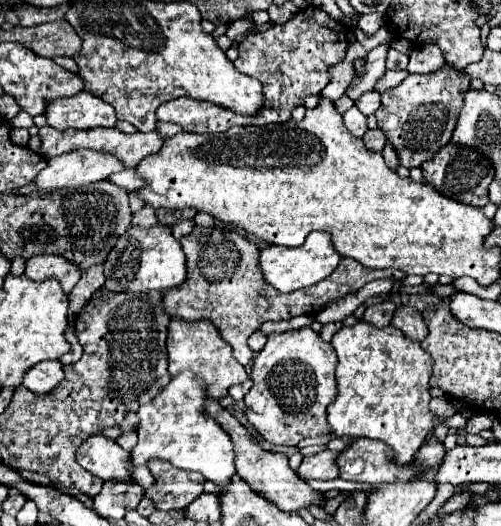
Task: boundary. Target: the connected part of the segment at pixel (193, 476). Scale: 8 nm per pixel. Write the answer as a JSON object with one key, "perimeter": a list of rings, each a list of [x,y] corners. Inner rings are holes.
{"perimeter":[[[150,461],[148,467],[156,483],[146,493],[156,503],[156,509],[184,509],[202,493],[204,477],[200,473],[174,469],[164,461]]]}

